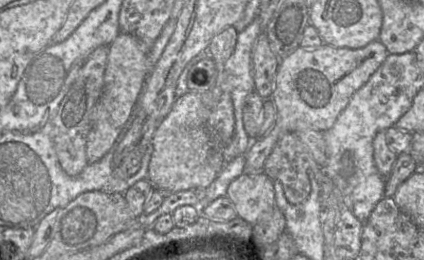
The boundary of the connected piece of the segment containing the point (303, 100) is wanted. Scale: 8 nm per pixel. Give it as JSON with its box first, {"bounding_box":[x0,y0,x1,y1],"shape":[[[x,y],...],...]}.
{"bounding_box":[244,40,388,174],"shape":[[[378,40],[363,48],[336,48],[322,44],[313,49],[298,47],[280,59],[270,99],[276,108],[276,122],[262,138],[254,138],[244,154],[245,174],[262,172],[264,163],[282,134],[303,130],[325,132],[331,128],[353,94],[361,88],[388,56]]]}

